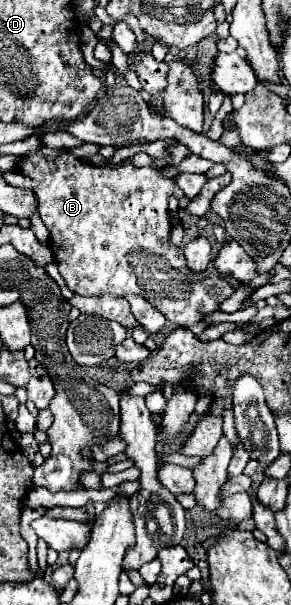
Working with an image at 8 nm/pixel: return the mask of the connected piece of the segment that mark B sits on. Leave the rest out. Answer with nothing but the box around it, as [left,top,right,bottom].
[18,142,234,326]

